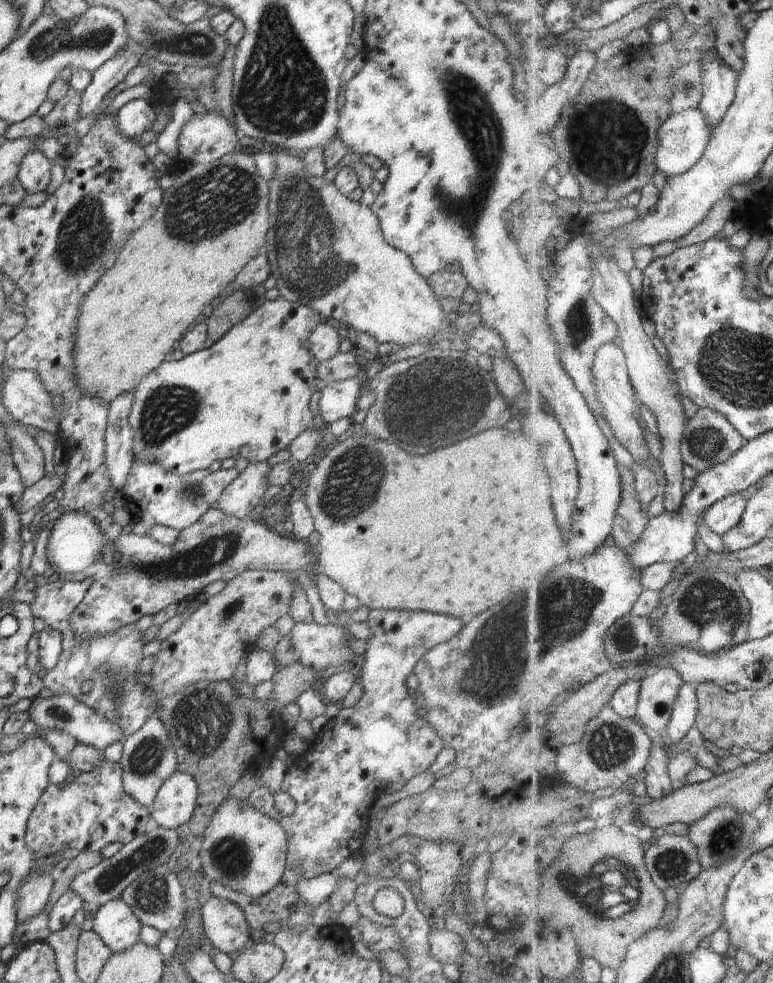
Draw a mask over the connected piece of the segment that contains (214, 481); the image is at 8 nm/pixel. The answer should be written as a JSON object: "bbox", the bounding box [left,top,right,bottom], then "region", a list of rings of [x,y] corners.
{"bbox":[123,456,239,536],"region":[[[133,456],[130,470],[127,474],[123,492],[126,509],[131,512],[133,522],[130,532],[138,536],[149,535],[154,526],[164,525],[181,531],[194,524],[210,507],[216,507],[226,486],[237,476],[239,471],[219,469],[211,472],[200,469],[190,474],[177,475],[175,472],[163,469],[157,462],[144,462]]]}

